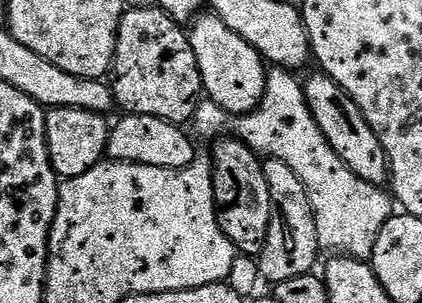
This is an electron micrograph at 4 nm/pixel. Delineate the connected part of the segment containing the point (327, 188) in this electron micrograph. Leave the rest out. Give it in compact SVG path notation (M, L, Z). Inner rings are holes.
M270 67L263 102L255 111L240 117L239 124L245 128L273 128L272 159L285 160L287 166L299 174L313 207L318 249L322 253L368 261L375 250L379 230L383 230L389 217L394 215L394 201L384 187L363 182L363 178L331 150L331 142L327 142L311 114L302 81L293 76L296 75L288 68Z

